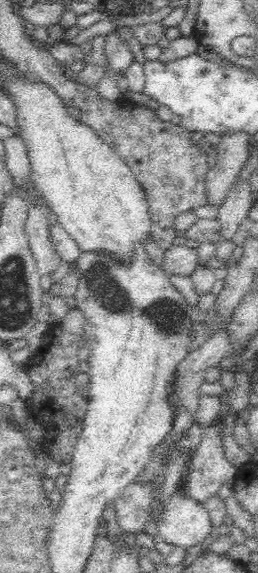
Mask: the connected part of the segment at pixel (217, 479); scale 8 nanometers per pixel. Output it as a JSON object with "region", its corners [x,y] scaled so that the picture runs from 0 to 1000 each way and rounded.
{"region":[[[849,736],[787,750],[787,764],[771,782],[733,803],[733,834],[709,841],[717,862],[756,869],[771,880],[802,880],[810,869],[849,866],[864,845],[911,848],[919,834],[934,831],[934,817],[888,810],[872,799],[857,775],[849,775]]]}

